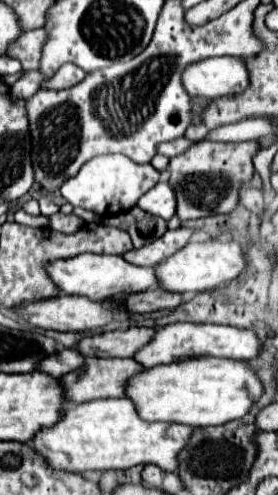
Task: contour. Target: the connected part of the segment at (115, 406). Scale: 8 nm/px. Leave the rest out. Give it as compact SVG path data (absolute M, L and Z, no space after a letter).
M121 397L69 405L65 417L55 427L37 433L33 443L51 467L73 473L129 469L133 465L157 465L165 471L177 471L177 453L189 443L189 433L193 433L189 425L141 419L133 401Z

